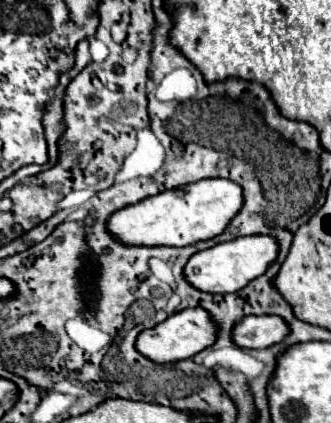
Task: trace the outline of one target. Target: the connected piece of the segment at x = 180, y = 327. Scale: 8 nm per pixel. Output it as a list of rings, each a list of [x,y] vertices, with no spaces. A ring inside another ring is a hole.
[[[184,308],[172,316],[168,316],[162,324],[144,330],[138,340],[136,340],[136,348],[138,352],[142,352],[144,356],[148,356],[154,362],[176,362],[176,360],[186,360],[206,348],[210,348],[216,340],[218,340],[218,332],[220,332],[220,324],[214,322],[214,318],[210,316],[210,312],[206,312],[204,308]]]

